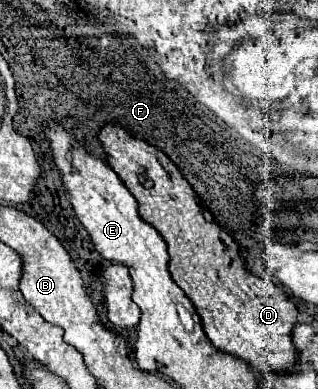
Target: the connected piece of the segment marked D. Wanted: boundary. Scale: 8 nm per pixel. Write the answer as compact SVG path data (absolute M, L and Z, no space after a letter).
M104 125L98 139L108 165L138 201L142 221L152 225L166 241L170 275L194 303L212 345L250 365L266 363L274 371L294 367L298 355L290 331L298 323L296 305L272 279L260 279L244 267L238 243L202 207L200 197L170 157L118 125Z

